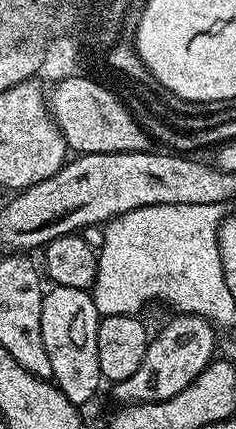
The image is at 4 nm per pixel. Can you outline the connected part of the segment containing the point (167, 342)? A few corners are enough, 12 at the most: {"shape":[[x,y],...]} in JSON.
{"shape":[[174,315],[147,343],[116,403],[164,402],[217,354],[217,331]]}

